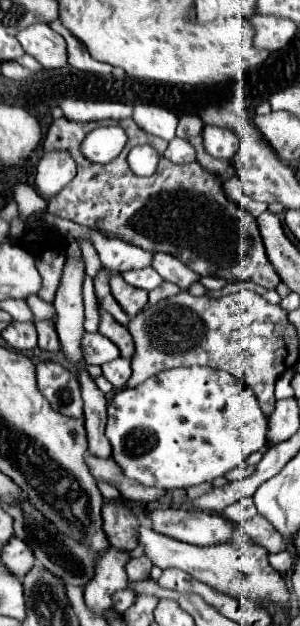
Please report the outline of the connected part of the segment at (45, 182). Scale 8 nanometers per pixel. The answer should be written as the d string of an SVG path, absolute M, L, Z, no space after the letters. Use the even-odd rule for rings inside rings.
M63 151L45 153L37 165L35 189L41 197L51 199L73 177L75 177L75 161L71 161L69 153L63 153Z

